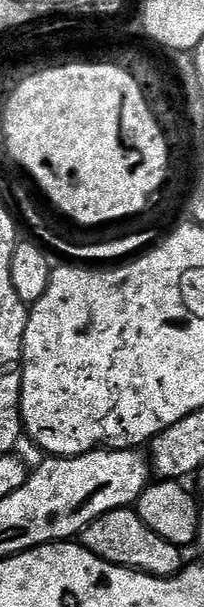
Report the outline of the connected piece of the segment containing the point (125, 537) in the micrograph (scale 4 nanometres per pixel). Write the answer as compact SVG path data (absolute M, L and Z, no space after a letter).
M119 507L90 521L90 525L80 531L78 542L102 561L163 579L176 574L186 563L185 552L166 541L166 537L158 537L158 533L154 533L154 529L150 529L150 525L146 525L146 521L142 521L142 517L132 507Z

